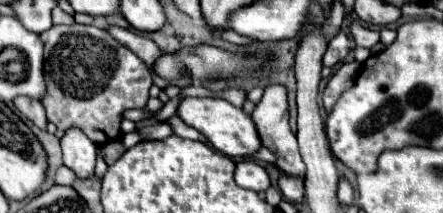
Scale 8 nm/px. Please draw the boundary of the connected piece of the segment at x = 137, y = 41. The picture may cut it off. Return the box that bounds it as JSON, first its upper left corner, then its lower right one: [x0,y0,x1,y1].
[105,27,161,69]

